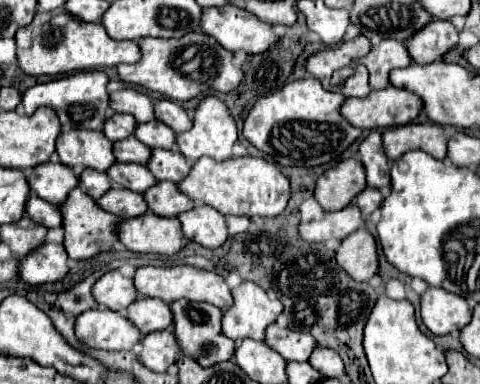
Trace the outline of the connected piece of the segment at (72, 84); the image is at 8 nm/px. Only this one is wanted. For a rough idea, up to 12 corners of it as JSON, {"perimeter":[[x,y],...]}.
{"perimeter":[[76,72],[28,88],[28,116],[56,110],[64,132],[102,130],[106,72]]}

